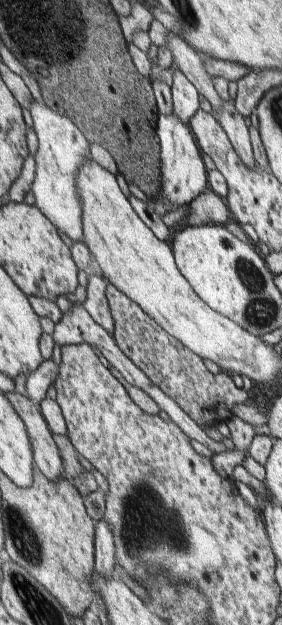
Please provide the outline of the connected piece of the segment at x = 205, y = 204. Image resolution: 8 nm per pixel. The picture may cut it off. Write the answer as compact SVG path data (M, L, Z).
M208 188L198 199L193 200L185 219L176 223L173 230L177 233L186 227L226 225L230 220L233 220L232 211L224 193Z

